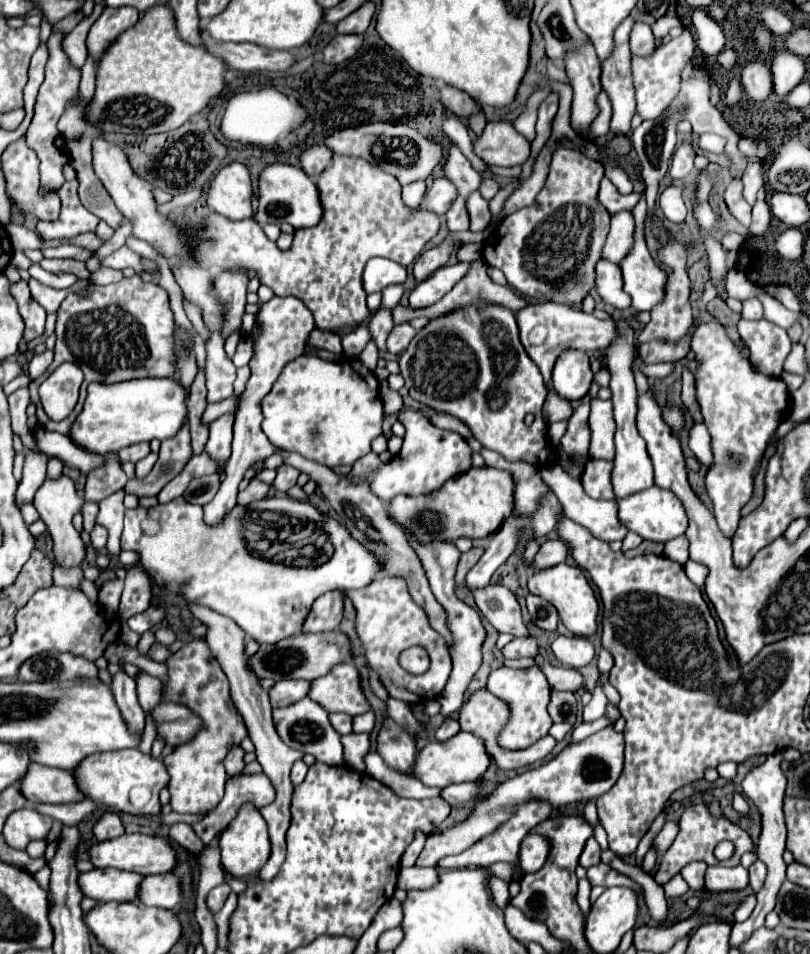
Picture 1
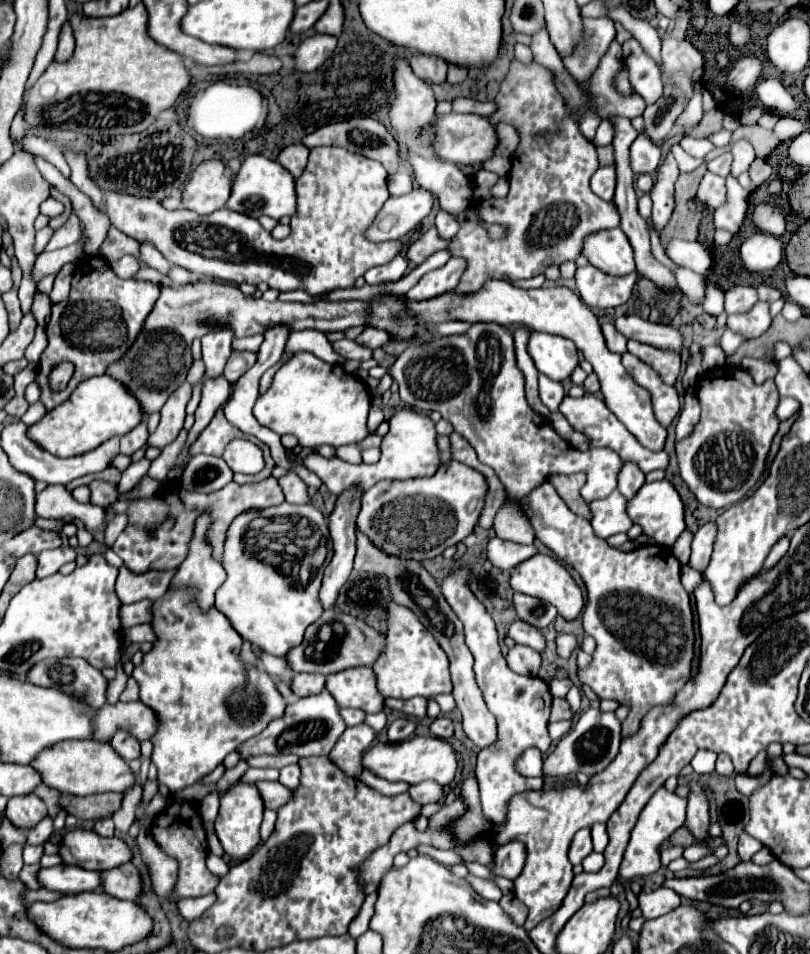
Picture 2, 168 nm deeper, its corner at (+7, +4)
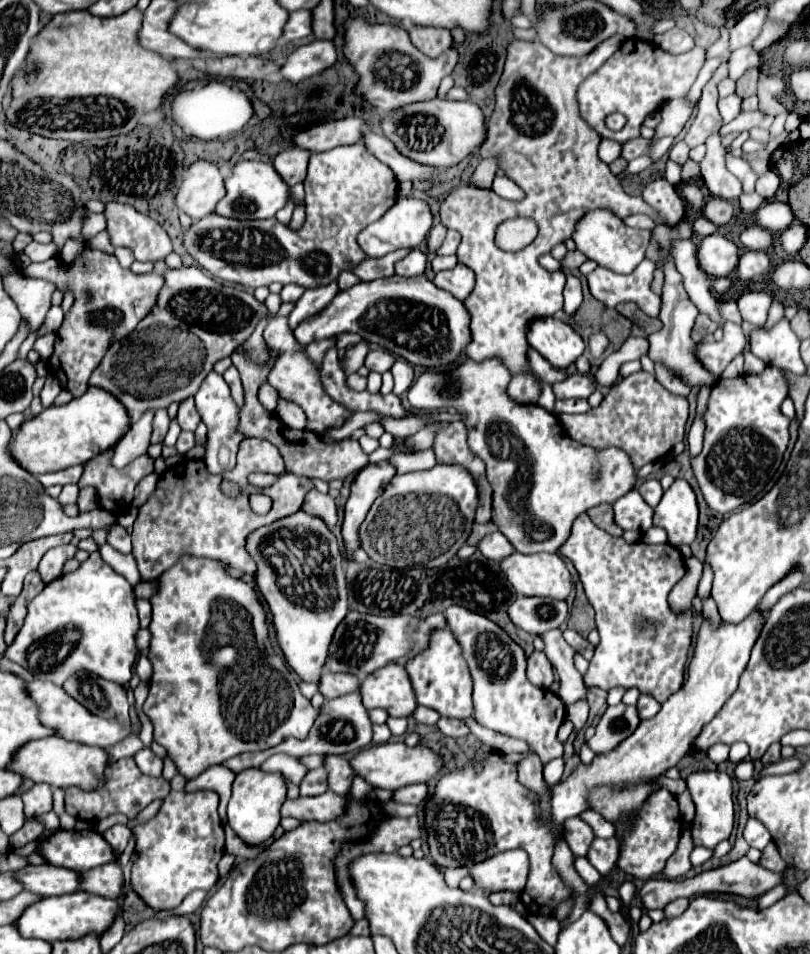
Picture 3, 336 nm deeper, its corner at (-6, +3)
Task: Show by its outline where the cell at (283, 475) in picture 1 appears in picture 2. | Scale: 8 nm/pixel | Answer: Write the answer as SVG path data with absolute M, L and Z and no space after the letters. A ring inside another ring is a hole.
M290 471L286 473L284 477L278 479L282 491L284 491L284 497L288 503L308 503L308 495L306 495L306 485L302 483L302 479Z

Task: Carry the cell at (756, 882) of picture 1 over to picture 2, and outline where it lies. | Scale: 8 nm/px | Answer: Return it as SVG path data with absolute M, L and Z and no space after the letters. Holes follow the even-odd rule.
M744 833L744 835L740 835L740 843L738 843L738 855L740 855L740 859L742 861L752 861L752 855L754 853L758 853L762 849L762 843L760 841L756 841L754 837L750 837L748 833Z

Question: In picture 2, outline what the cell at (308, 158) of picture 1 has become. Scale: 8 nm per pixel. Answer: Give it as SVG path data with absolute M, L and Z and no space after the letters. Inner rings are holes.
M298 143L298 145L288 145L286 149L280 151L278 163L284 165L294 177L300 177L302 171L306 169L308 155L310 155L310 149L308 149L306 145L302 145L302 143Z

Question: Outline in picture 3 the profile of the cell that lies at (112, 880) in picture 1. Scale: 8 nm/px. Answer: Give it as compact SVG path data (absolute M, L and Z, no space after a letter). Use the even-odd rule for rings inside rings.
M41 864L41 866L25 866L17 870L15 880L23 886L23 890L39 894L39 896L61 896L79 890L79 874L73 870L63 870L57 866Z

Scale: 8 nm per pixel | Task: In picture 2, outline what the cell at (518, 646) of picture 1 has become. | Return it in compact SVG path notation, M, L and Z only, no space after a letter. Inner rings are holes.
M514 645L506 655L508 667L520 675L536 675L540 667L540 653L526 645Z

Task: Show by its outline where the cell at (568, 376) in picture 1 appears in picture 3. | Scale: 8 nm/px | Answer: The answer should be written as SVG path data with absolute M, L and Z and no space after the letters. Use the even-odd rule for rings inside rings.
M555 316L535 318L527 326L527 342L535 348L553 368L565 370L585 350L583 338L563 320Z

